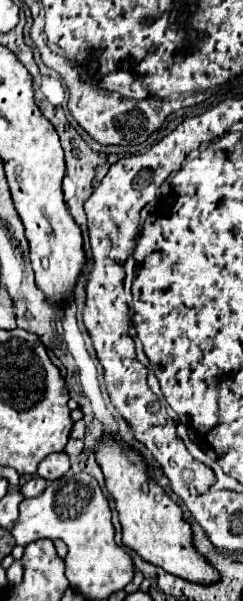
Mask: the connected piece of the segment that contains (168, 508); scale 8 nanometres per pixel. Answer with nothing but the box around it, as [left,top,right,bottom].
[96,440,220,584]

